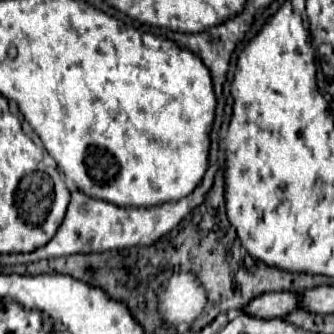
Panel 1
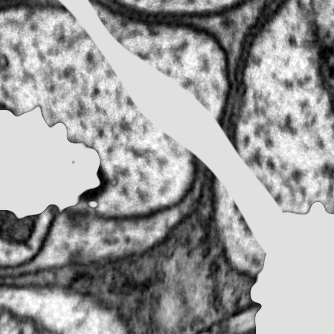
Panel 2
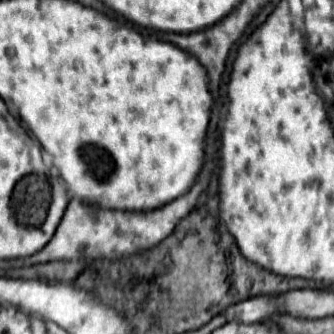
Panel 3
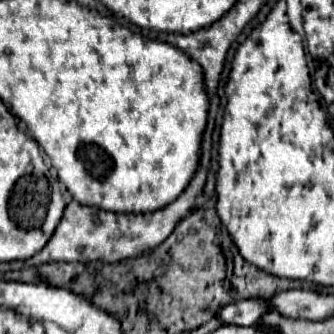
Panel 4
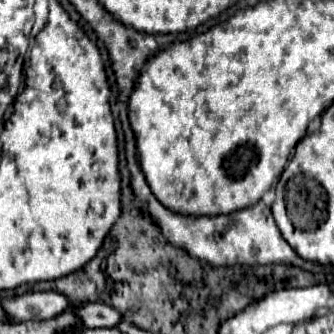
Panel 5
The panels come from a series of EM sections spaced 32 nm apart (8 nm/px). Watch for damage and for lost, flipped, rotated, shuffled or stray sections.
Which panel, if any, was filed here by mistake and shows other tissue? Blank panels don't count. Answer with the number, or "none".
none

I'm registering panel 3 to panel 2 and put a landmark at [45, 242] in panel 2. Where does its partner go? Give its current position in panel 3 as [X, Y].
[59, 228]

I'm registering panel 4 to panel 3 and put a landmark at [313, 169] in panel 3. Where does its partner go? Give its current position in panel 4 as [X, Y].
[313, 169]

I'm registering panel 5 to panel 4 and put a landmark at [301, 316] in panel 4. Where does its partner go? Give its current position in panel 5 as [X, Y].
[32, 316]

